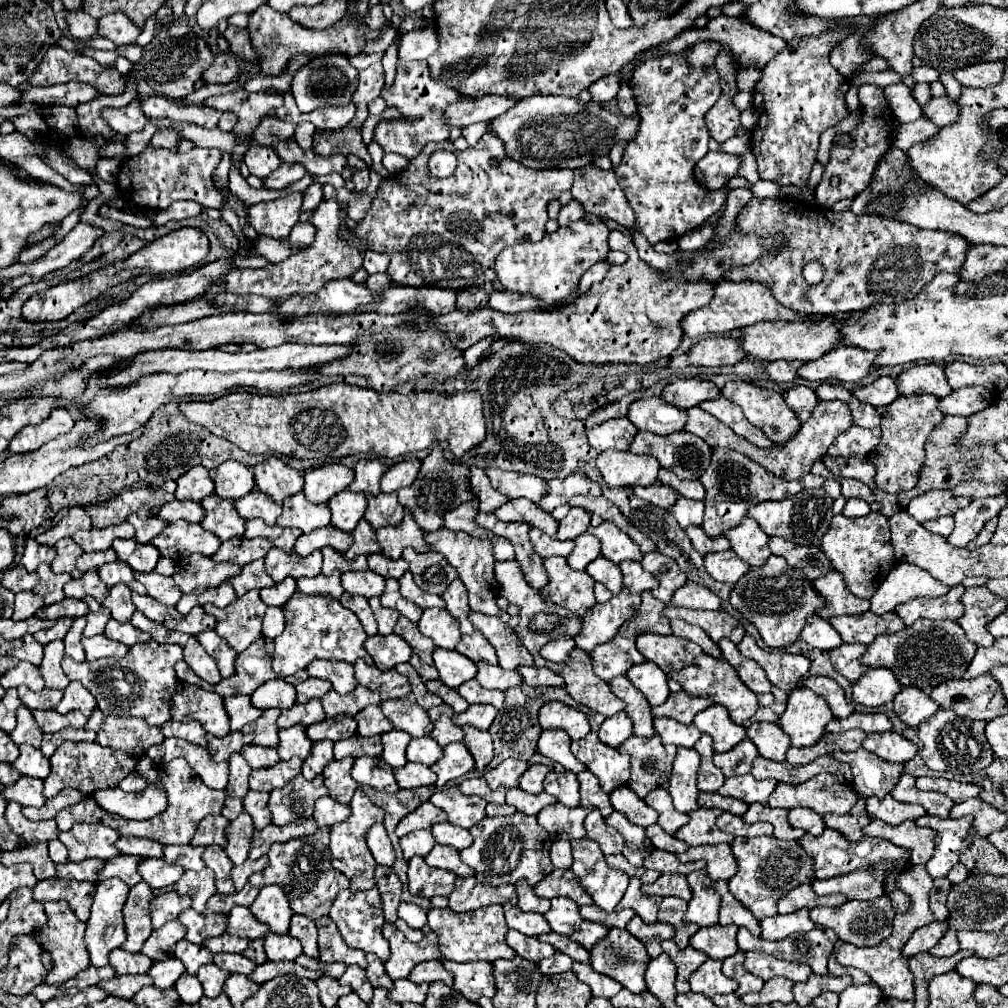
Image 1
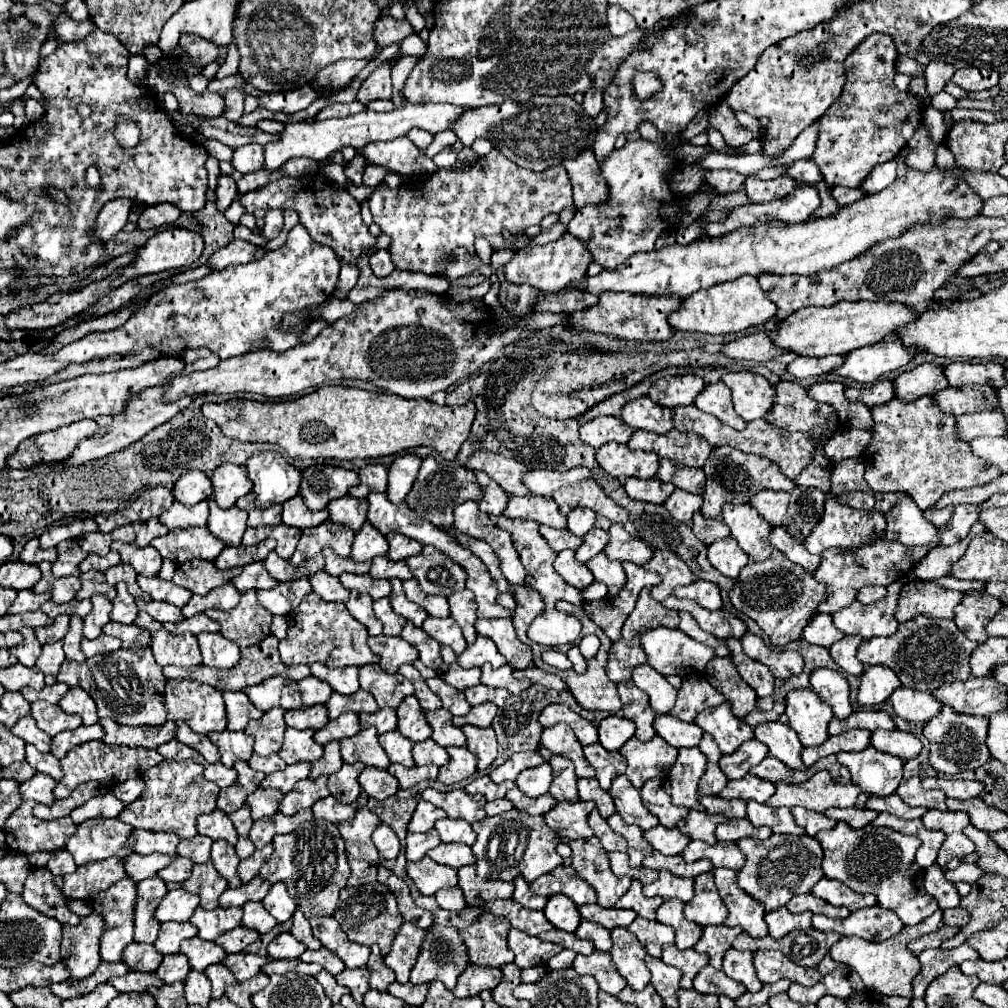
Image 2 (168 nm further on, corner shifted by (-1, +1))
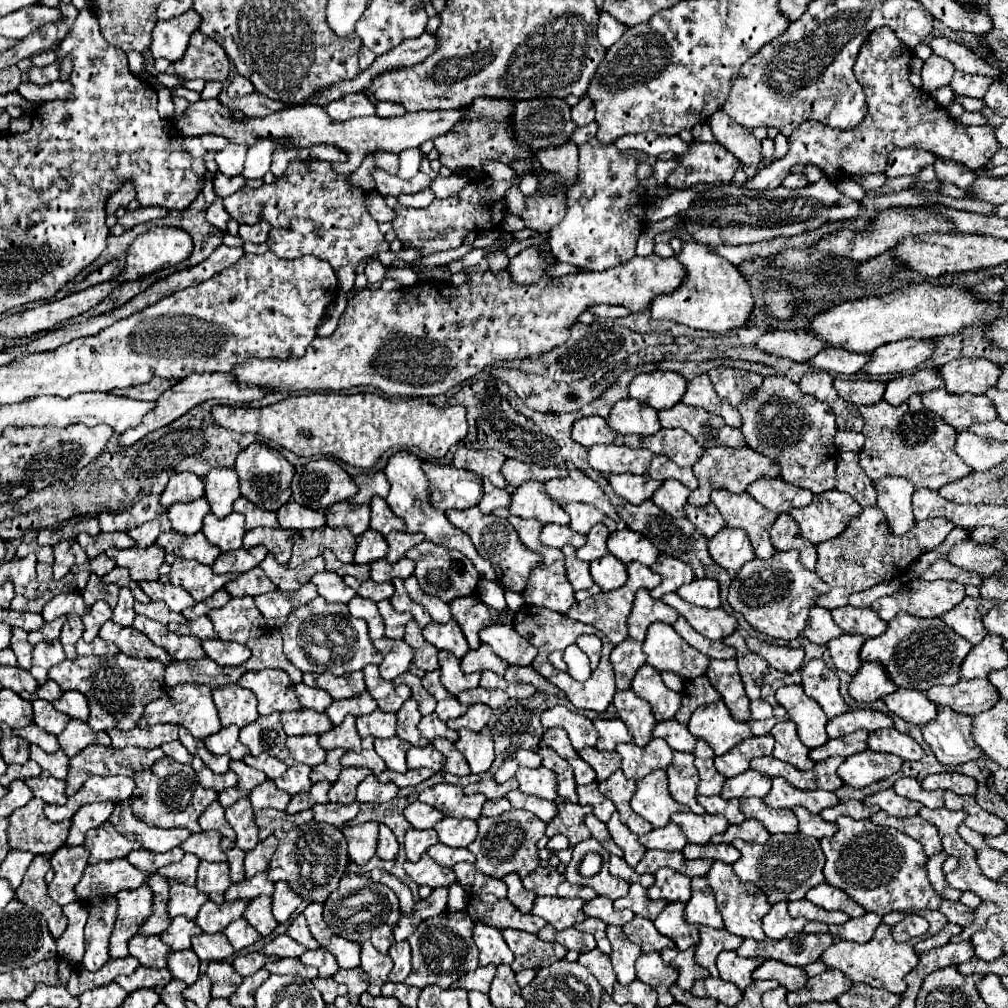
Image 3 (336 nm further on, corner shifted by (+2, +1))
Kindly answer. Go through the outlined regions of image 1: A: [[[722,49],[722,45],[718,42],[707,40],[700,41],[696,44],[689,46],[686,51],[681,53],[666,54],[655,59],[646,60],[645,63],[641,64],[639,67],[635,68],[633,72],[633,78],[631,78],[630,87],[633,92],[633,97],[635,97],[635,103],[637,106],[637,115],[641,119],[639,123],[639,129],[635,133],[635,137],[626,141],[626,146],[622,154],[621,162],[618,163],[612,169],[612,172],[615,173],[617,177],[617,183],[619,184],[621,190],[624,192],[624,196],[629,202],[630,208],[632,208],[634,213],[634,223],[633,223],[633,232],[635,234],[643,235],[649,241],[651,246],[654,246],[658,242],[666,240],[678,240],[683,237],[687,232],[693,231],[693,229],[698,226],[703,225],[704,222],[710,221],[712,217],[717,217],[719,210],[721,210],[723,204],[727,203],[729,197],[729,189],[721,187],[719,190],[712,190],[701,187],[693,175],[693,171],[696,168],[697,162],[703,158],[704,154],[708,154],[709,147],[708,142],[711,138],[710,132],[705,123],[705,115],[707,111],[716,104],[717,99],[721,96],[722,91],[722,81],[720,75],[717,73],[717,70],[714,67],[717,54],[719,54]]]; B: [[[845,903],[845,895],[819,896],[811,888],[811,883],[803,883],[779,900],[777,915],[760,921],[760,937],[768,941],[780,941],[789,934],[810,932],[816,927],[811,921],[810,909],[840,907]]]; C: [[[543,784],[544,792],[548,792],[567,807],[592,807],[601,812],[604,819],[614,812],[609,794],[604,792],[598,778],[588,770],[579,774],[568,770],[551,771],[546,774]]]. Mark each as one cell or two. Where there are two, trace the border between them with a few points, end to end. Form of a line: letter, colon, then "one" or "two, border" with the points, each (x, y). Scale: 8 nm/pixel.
A: one
B: two, border (809, 909), (801, 907), (789, 913), (777, 913)
C: two, border (576, 774), (578, 789), (580, 804)

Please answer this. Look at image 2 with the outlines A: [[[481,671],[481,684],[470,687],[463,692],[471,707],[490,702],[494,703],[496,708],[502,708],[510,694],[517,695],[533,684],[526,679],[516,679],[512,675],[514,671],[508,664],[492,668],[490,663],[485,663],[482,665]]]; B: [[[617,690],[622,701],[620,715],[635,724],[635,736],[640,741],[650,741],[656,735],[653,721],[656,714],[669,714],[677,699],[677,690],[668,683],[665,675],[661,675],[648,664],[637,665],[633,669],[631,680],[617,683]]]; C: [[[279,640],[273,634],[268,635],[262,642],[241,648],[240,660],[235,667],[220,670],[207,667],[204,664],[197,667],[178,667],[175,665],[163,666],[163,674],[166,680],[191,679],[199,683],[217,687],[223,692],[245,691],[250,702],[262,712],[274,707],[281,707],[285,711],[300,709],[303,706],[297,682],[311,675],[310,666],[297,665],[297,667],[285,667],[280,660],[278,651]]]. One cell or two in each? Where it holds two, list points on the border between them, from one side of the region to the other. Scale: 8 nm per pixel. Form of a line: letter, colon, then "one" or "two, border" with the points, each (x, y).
A: two, border (481, 684), (502, 687), (511, 693)
B: two, border (630, 680), (647, 694), (648, 704), (657, 713)
C: two, border (296, 682), (290, 678), (275, 675), (257, 684), (250, 685), (245, 690)

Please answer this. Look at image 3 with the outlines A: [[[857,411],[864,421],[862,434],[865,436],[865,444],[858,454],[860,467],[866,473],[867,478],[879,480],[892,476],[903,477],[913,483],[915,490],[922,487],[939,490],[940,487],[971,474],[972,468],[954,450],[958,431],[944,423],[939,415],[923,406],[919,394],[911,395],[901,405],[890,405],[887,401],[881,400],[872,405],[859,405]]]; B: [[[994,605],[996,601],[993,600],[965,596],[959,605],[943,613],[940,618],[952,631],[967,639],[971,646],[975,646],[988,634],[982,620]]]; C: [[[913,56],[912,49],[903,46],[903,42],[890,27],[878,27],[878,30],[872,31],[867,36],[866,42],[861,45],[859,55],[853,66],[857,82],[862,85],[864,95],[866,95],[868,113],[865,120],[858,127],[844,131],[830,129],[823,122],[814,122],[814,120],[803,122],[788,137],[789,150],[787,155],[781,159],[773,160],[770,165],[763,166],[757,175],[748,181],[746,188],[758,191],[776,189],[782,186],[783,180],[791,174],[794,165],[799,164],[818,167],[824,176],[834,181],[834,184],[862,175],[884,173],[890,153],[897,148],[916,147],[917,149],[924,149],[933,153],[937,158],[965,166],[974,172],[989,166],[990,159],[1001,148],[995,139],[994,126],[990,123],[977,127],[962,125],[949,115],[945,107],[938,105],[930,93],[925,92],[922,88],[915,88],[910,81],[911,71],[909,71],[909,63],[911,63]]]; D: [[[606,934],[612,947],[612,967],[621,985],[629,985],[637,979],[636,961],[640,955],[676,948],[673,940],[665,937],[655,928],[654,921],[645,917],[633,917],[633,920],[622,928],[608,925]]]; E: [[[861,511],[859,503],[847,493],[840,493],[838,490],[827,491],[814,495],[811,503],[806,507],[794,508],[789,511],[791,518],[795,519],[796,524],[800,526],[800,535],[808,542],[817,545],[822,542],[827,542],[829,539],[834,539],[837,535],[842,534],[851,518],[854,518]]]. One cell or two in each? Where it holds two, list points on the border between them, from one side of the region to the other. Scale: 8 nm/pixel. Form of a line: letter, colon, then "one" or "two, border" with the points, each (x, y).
A: one
B: one
C: one
D: two, border (622, 928), (622, 932), (640, 948), (642, 953)
E: one

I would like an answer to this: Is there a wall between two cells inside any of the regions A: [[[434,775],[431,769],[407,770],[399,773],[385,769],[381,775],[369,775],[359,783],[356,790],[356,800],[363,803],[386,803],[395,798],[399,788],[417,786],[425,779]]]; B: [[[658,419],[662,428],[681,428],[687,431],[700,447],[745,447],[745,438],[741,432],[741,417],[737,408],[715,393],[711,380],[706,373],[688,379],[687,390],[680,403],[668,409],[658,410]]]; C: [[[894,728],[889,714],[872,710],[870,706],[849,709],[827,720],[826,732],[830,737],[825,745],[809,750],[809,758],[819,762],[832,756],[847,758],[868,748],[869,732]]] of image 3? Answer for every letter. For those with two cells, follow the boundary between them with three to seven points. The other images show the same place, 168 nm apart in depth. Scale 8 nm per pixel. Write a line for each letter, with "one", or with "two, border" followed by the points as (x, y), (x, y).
A: two, border (377, 776), (376, 778), (381, 783), (392, 782), (398, 788)
B: two, border (681, 402), (702, 407), (717, 414), (727, 424), (739, 428)
C: two, border (868, 732), (865, 729), (859, 728), (848, 734), (830, 738)

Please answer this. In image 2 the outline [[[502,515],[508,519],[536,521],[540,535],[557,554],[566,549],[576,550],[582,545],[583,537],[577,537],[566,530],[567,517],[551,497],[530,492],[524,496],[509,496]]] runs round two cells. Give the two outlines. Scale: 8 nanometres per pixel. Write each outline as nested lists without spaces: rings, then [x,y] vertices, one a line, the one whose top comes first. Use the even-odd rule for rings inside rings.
[[[530,492],[524,496],[509,496],[502,515],[508,519],[536,521],[558,530],[567,527],[567,517],[560,511],[553,498],[533,495]]]
[[[539,524],[539,533],[557,554],[566,549],[576,550],[583,542],[583,537],[577,537],[566,529],[558,530],[544,524]]]

